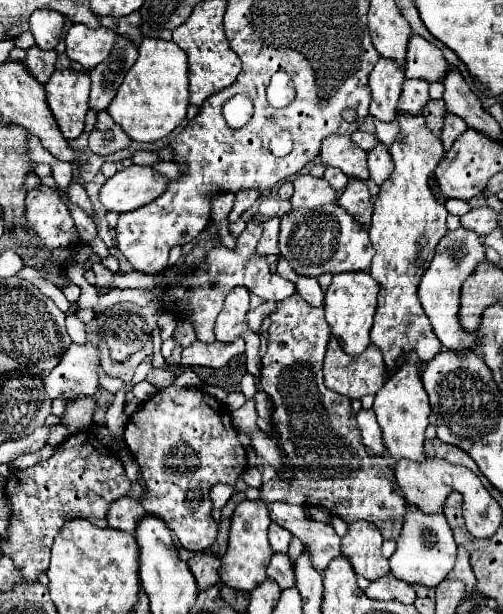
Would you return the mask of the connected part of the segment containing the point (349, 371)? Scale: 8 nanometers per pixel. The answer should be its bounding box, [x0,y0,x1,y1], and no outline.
[324,337,388,399]

